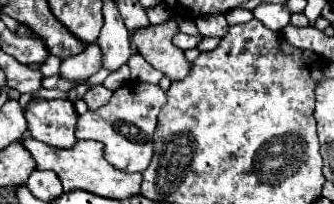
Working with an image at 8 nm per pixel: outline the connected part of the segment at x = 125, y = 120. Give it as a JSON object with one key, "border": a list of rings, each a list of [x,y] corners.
{"border":[[[128,83],[114,91],[112,99],[96,109],[78,117],[76,139],[92,139],[104,145],[104,157],[120,171],[144,171],[152,159],[152,133],[156,129],[156,115],[166,103],[166,93],[158,85]]]}

